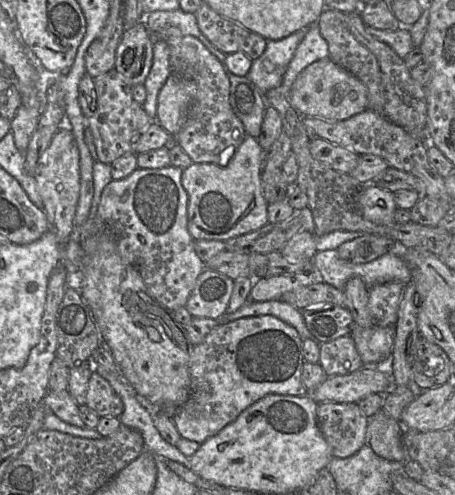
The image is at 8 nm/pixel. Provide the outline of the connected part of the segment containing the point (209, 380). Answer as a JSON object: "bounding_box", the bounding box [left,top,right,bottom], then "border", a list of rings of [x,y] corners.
{"bounding_box":[172,315,308,444],"border":[[[273,315],[219,322],[200,344],[192,348],[189,361],[190,394],[187,401],[172,416],[178,433],[182,438],[202,444],[234,421],[247,407],[268,394],[308,394],[301,381],[304,362],[302,339],[297,330]]]}

